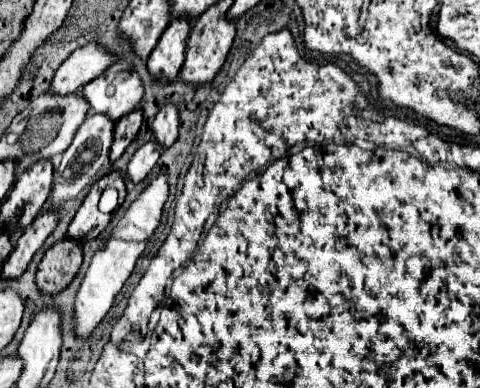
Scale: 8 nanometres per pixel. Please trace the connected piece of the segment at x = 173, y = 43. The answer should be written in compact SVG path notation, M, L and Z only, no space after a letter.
M174 18L164 34L160 36L156 48L148 58L148 70L160 78L170 80L176 78L182 64L184 64L184 50L186 38L190 34L190 20L188 18Z

